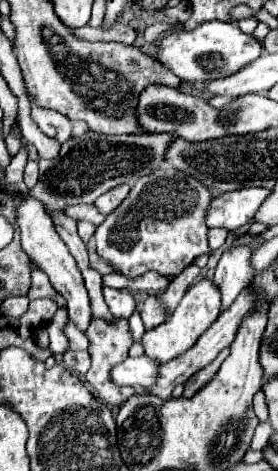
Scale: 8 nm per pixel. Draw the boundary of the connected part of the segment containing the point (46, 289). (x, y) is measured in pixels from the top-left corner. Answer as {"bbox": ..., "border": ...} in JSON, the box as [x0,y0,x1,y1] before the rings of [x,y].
{"bbox":[28,263,66,307],"border":[[[34,263],[32,265],[32,289],[28,293],[28,299],[38,299],[38,297],[50,297],[52,301],[56,301],[58,307],[66,307],[66,303],[62,303],[64,299],[50,287],[50,279],[46,277],[44,271],[40,271]]]}

